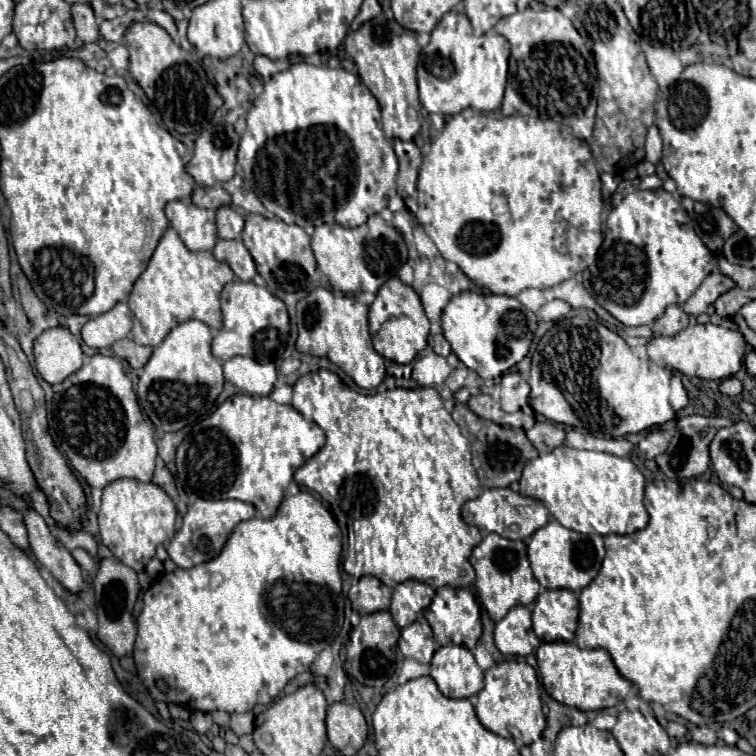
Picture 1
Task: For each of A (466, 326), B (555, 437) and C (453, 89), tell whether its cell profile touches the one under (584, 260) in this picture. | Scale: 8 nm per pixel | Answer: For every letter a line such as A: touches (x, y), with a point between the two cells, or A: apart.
A: touches (503, 293)
B: apart
C: touches (472, 108)

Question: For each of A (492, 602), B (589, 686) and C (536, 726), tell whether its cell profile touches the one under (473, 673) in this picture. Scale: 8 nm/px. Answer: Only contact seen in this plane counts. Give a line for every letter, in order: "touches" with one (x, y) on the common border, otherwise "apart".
A: apart
B: apart
C: touches (482, 685)

